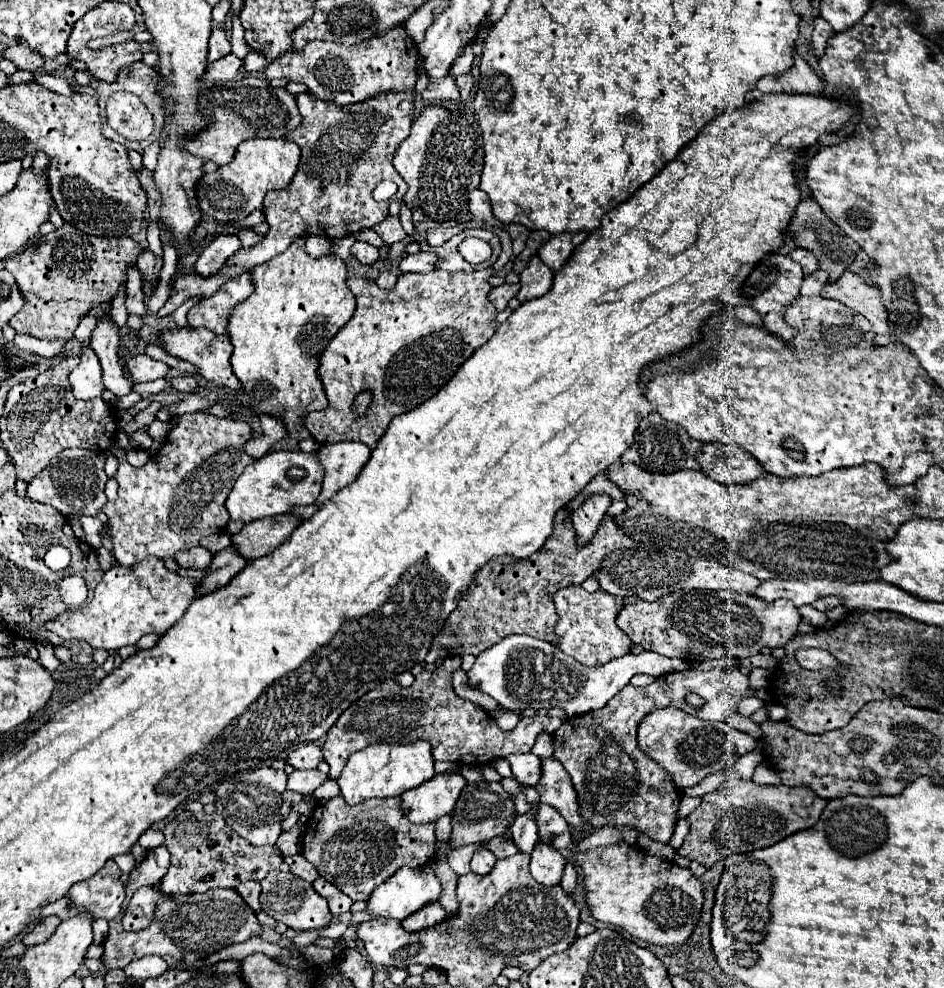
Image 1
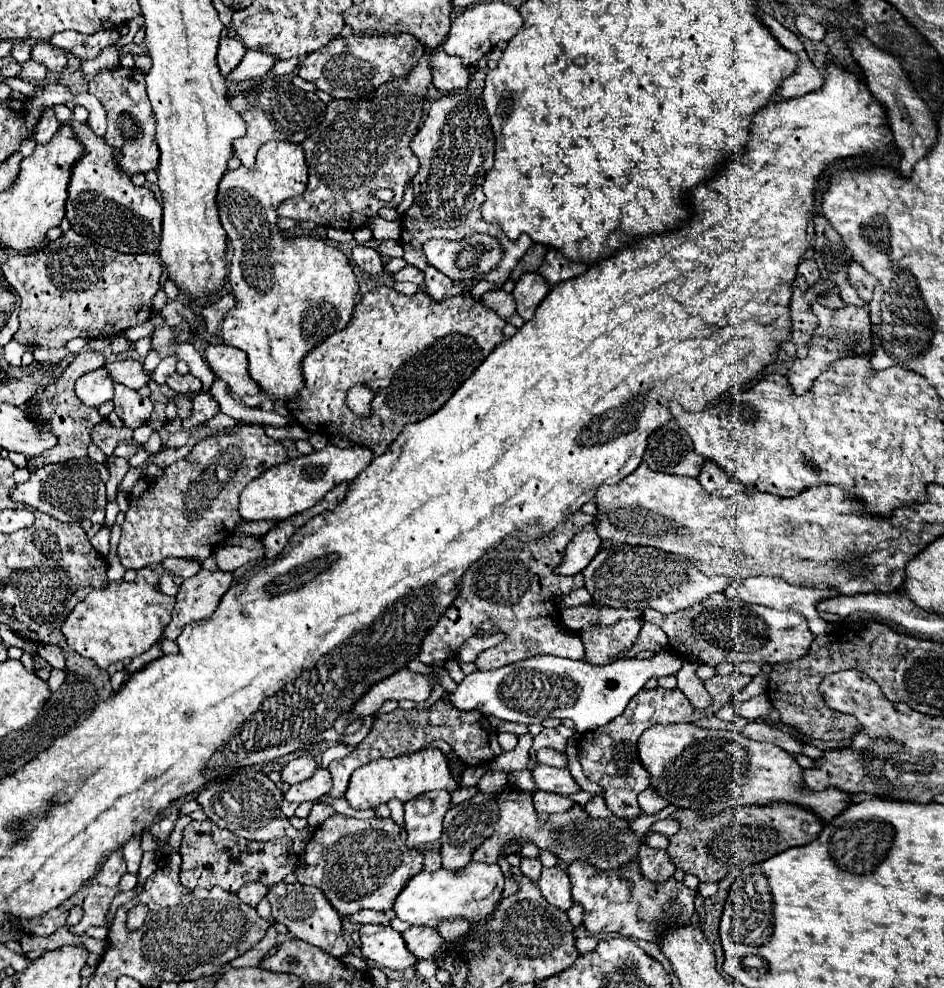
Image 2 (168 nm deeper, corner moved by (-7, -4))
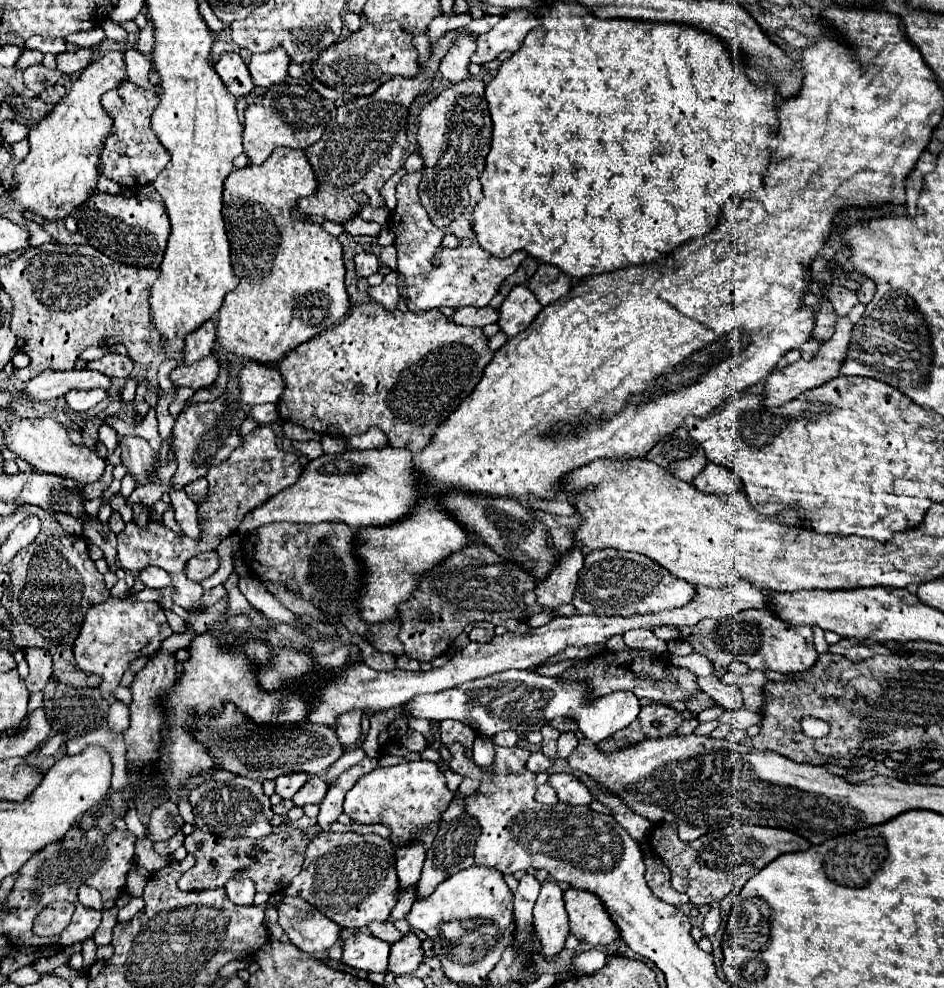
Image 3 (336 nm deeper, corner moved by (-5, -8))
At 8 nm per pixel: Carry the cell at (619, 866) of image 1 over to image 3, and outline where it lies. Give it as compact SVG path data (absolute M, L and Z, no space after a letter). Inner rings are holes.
M568 888L564 902L570 916L570 932L580 942L600 946L618 938L618 928L614 928L608 912L602 908L602 902L596 896Z

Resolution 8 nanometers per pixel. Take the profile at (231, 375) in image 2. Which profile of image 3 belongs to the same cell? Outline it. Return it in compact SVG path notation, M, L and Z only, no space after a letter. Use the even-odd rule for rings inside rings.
M258 362L244 364L238 378L240 378L238 398L242 400L242 404L248 404L248 406L266 404L266 402L276 404L286 386L278 368L264 366Z

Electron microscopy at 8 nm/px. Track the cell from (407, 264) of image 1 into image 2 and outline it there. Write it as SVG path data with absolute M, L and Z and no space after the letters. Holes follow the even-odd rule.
M412 264L404 266L400 272L394 274L394 280L396 282L414 282L414 284L424 284L424 272Z

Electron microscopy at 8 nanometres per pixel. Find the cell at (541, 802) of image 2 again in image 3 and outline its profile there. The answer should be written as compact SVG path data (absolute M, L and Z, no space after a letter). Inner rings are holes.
M544 784L544 786L538 786L536 800L542 802L542 804L556 804L558 796L556 796L556 792L554 792L554 788L550 784Z

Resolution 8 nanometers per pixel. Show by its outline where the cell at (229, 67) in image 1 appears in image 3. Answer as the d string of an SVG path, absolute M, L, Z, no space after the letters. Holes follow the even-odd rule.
M276 48L266 54L254 54L248 70L256 86L268 88L272 84L284 84L288 80L288 64L290 56L282 48Z

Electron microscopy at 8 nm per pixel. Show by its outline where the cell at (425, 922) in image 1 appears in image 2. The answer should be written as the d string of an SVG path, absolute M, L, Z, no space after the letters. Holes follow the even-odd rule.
M412 926L410 930L402 932L402 936L406 940L406 946L420 960L434 958L438 952L442 952L446 948L446 940L432 926Z

